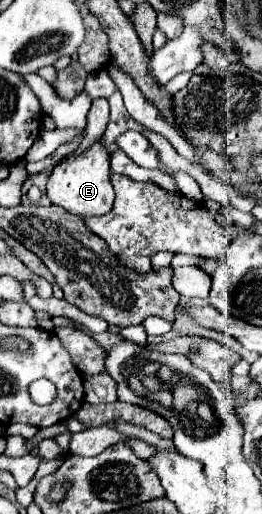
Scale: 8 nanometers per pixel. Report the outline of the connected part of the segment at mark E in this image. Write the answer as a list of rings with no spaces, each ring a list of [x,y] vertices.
[[[98,141],[82,155],[66,159],[58,167],[54,167],[48,179],[46,195],[52,205],[58,205],[78,217],[102,217],[110,213],[114,203],[114,189],[110,185],[110,153],[106,151],[106,147]]]

